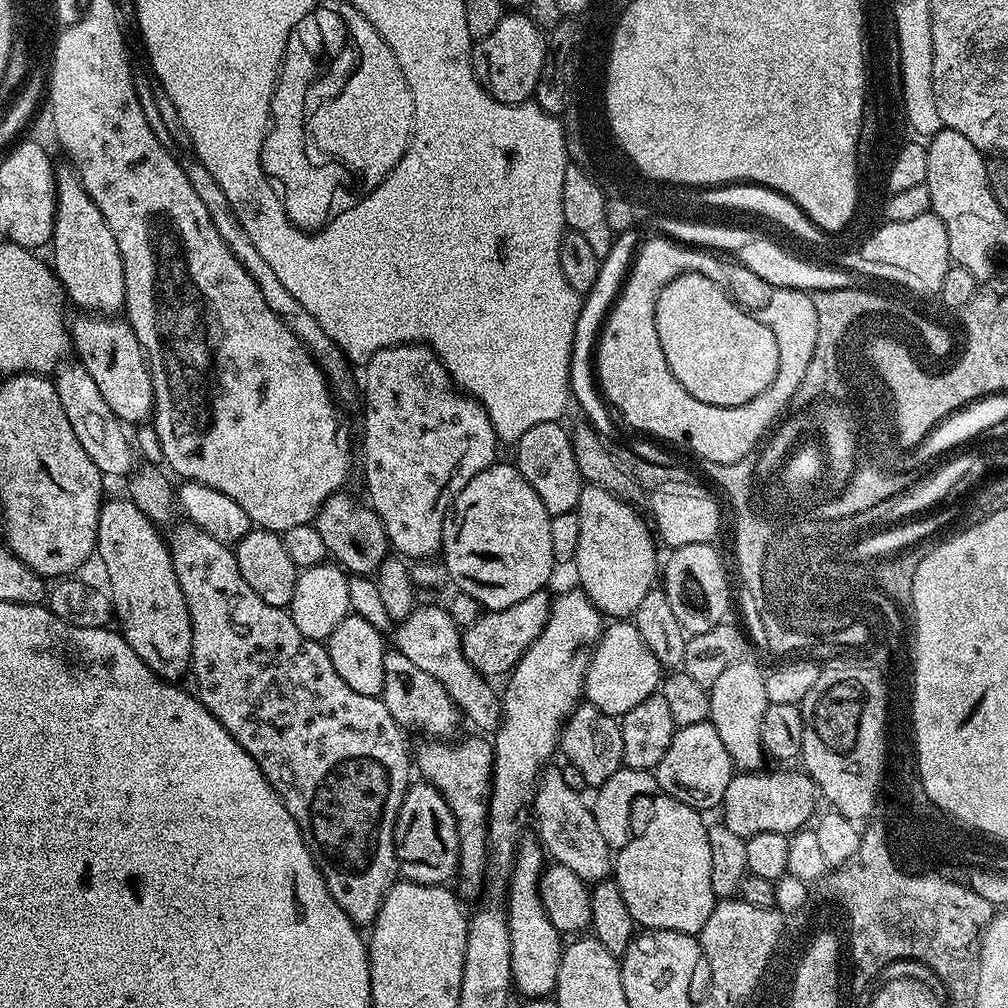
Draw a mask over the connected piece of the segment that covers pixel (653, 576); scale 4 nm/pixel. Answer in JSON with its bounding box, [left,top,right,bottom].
[574,486,658,618]

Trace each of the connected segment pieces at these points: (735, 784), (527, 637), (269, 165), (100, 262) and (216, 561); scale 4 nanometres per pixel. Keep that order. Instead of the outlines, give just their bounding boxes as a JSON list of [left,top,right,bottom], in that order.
[[722,770,818,838],[463,591,552,678],[260,39,352,231],[51,167,124,318],[166,522,410,926]]

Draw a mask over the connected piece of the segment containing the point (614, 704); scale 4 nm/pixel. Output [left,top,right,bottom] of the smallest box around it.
[584,622,662,718]

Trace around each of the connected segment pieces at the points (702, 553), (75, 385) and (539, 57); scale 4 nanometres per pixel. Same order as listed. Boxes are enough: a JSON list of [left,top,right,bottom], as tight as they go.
[[662,544,728,633],[54,362,133,477],[473,11,548,104]]

